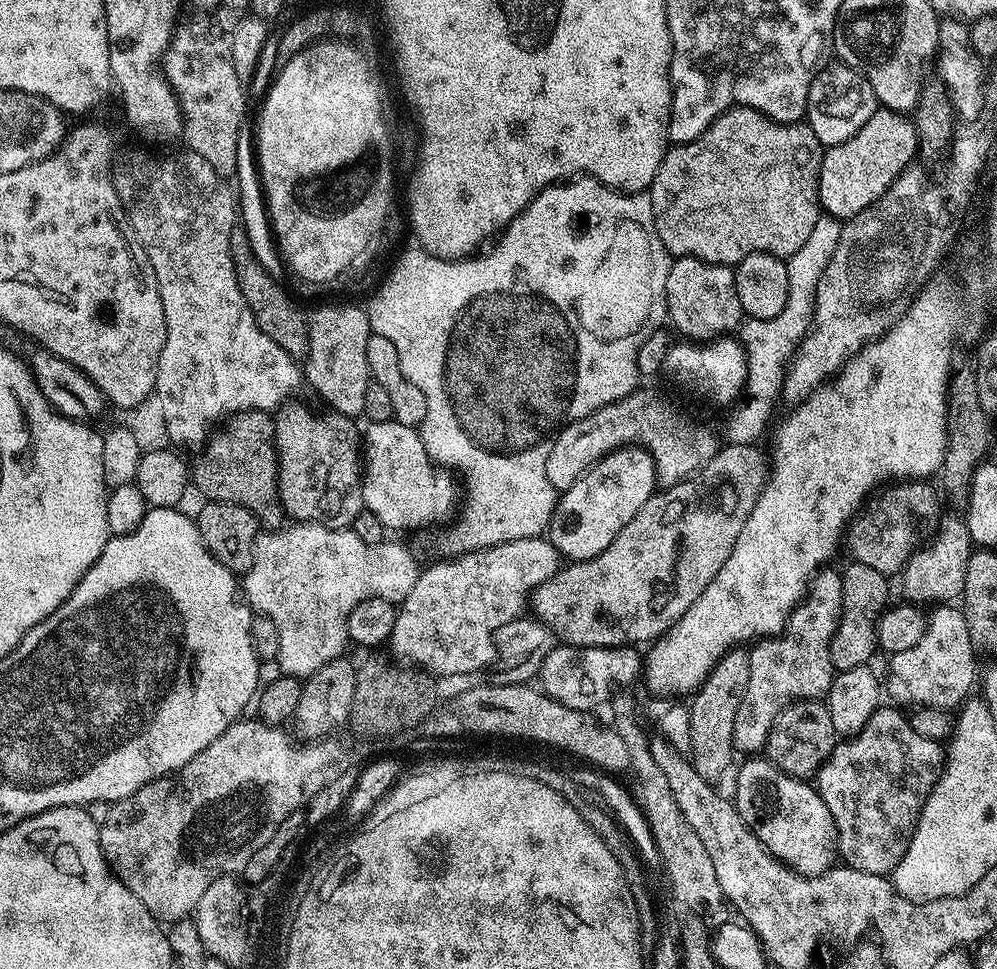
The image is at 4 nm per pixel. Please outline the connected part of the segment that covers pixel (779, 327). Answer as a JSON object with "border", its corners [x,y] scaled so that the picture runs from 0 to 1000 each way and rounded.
{"border":[[[823,221],[820,229],[816,229],[816,237],[808,245],[808,250],[804,250],[804,254],[800,254],[800,258],[796,258],[796,262],[789,265],[792,299],[788,316],[784,316],[784,324],[771,330],[750,328],[745,331],[745,335],[750,338],[750,356],[746,358],[746,366],[750,368],[750,388],[746,391],[744,408],[733,422],[735,425],[730,433],[730,443],[724,446],[729,457],[740,460],[758,458],[761,450],[766,445],[771,445],[770,432],[774,429],[778,412],[783,412],[791,375],[816,334],[820,293],[824,291],[824,283],[832,266],[837,266],[844,234],[844,228],[838,223]]]}

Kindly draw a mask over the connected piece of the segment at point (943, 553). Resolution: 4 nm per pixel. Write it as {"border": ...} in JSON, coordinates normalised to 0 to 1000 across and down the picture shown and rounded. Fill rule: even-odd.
{"border":[[[948,531],[934,559],[914,574],[907,589],[902,591],[903,611],[907,614],[904,616],[920,625],[943,625],[948,621],[958,620],[955,618],[958,615],[960,618],[966,612],[969,588],[976,569],[977,562],[970,536],[963,534],[962,537],[959,533]]]}

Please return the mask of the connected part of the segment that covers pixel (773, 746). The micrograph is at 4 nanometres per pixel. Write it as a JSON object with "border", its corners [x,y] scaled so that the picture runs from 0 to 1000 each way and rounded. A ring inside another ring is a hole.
{"border":[[[800,722],[797,727],[785,731],[772,749],[768,780],[780,796],[795,801],[797,805],[810,807],[832,782],[840,767],[841,761],[837,753],[837,745],[832,745],[829,725],[822,722]]]}

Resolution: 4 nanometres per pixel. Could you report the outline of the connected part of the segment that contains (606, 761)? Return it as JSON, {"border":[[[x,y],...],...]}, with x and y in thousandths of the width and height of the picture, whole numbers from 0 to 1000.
{"border":[[[485,706],[482,710],[464,711],[468,720],[465,729],[465,743],[474,751],[485,754],[526,756],[542,761],[545,767],[551,767],[567,778],[573,778],[599,794],[610,799],[621,799],[631,792],[628,766],[620,762],[618,752],[609,746],[601,747],[597,738],[572,733],[572,729],[564,729],[564,724],[556,724],[556,720],[547,718],[541,709],[528,706]]]}

